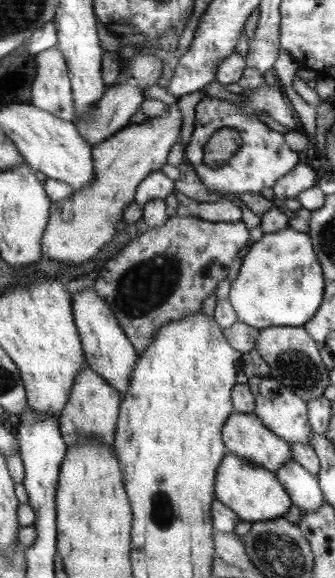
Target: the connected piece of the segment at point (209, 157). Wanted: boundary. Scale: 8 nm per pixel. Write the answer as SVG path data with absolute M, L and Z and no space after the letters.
M219 128L207 139L203 151L203 164L209 168L223 166L233 152L241 146L241 139L237 131L231 128Z

